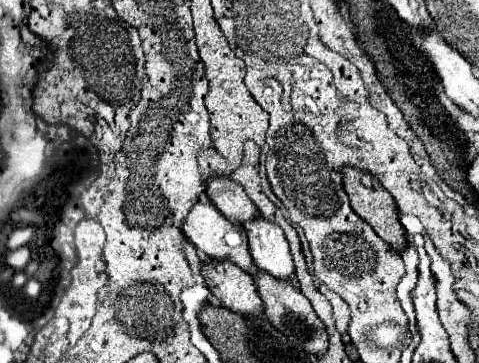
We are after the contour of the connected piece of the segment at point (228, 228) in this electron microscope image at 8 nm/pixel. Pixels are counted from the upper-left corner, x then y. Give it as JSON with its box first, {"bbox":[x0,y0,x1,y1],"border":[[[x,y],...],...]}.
{"bbox":[182,202,254,272],"border":[[[196,202],[194,208],[190,210],[190,214],[188,214],[182,230],[184,230],[186,238],[188,238],[188,242],[192,242],[198,250],[202,250],[208,258],[232,262],[232,264],[236,264],[238,268],[242,268],[244,272],[250,272],[250,268],[254,266],[254,264],[252,264],[250,250],[248,250],[246,232],[244,232],[242,228],[238,228],[236,224],[232,224],[230,220],[226,220],[226,218],[216,210],[216,206],[204,204],[204,202]]]}

